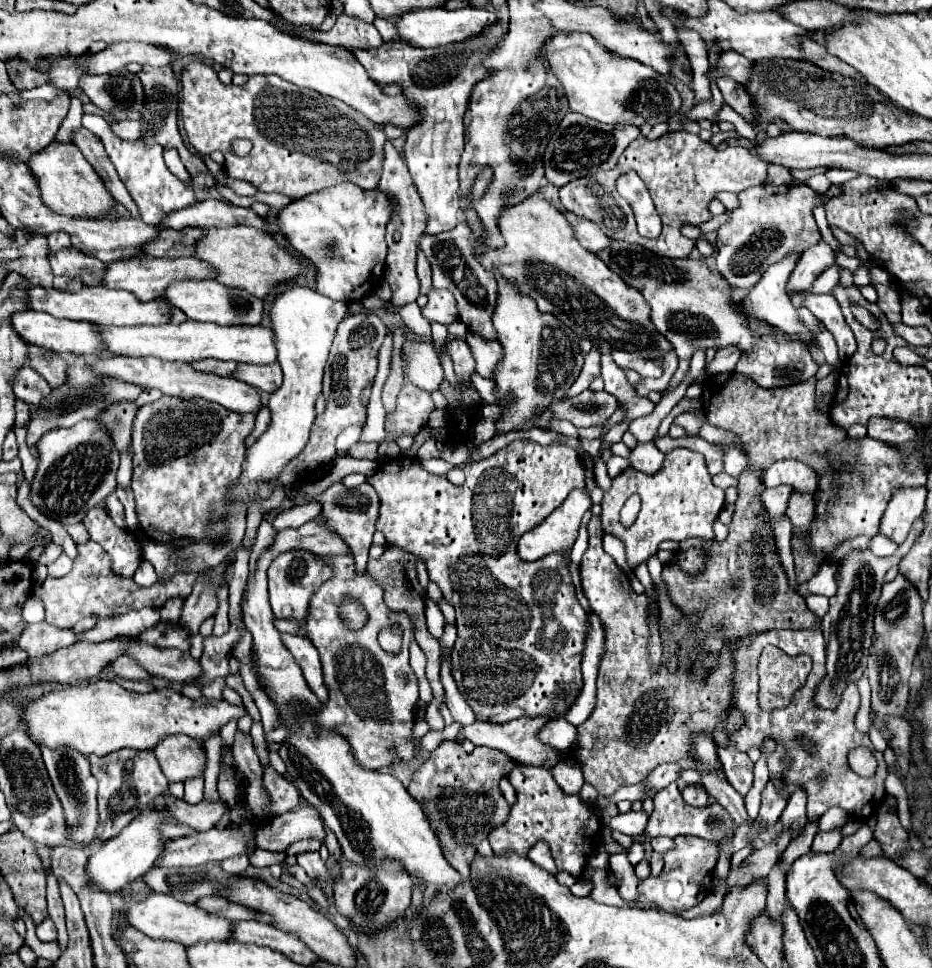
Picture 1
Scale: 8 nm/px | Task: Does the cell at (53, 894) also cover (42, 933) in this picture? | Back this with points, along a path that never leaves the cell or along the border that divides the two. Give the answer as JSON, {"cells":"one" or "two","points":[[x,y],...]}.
{"cells":"two","points":[[48,916],[55,922],[58,931],[58,939],[56,940],[56,942]]}

